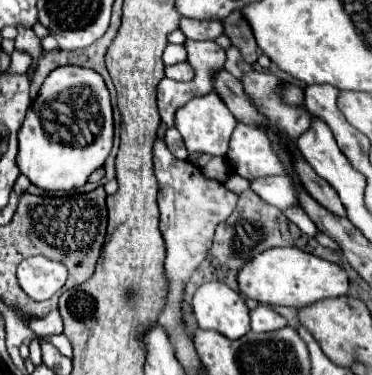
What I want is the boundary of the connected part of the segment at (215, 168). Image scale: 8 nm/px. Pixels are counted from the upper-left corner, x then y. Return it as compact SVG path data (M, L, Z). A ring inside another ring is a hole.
M212 157L206 165L204 165L204 173L208 179L216 179L220 183L224 183L228 179L228 165L222 157Z

